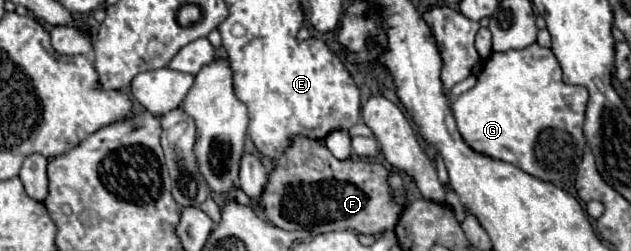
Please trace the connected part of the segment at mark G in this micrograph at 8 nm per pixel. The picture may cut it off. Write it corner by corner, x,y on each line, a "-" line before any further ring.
533,43
519,51
491,53
485,59
481,73
477,75
477,85
467,93
459,95
451,107
457,121
457,129
469,147
493,159
507,161
537,179
557,183
575,175
577,165
581,163
583,149
587,143
583,135
587,101
589,101
589,93
585,87
563,83
561,67
553,51

